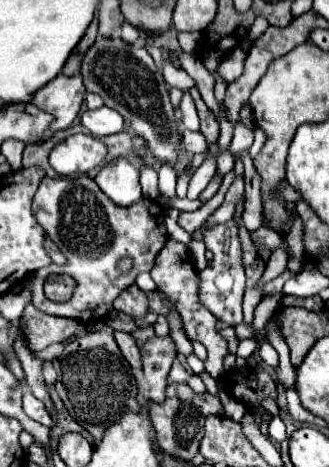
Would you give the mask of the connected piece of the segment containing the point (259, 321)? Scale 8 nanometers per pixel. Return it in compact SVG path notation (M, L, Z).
M270 293L270 295L266 295L260 303L258 303L258 307L256 307L256 313L254 313L254 327L262 333L262 337L266 339L266 335L264 335L264 325L266 325L266 321L270 319L270 315L274 313L274 309L276 309L276 305L278 305L278 301L284 297L284 293Z

